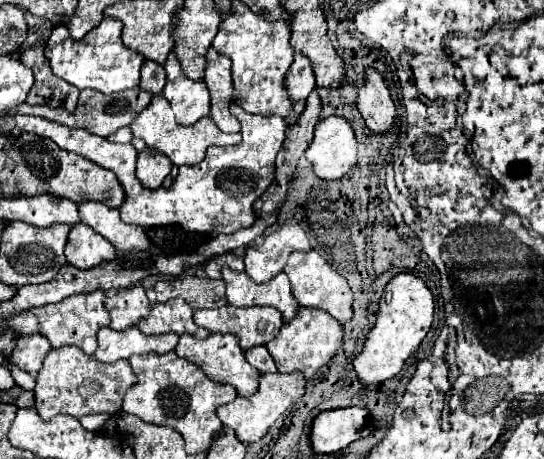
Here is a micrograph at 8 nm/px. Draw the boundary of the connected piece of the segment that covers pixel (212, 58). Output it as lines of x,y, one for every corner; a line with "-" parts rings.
215,48
207,54
205,84
211,92
211,118
223,132
239,132
239,120
229,112
233,80
231,80
231,60
219,54

